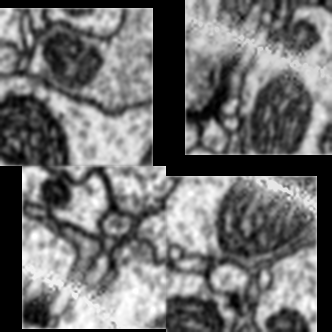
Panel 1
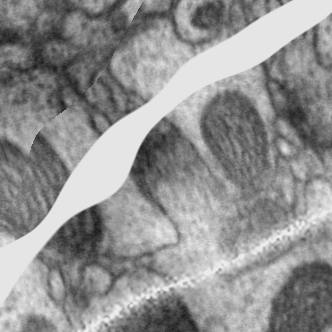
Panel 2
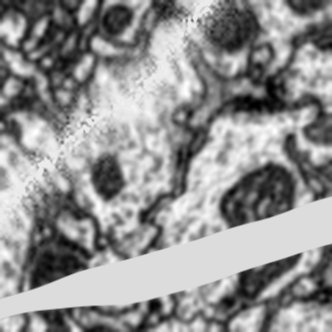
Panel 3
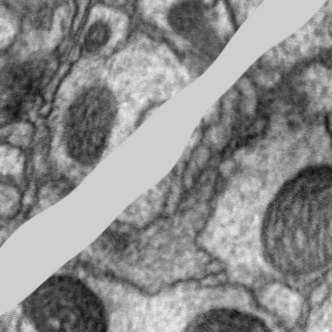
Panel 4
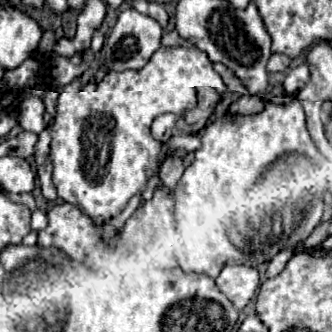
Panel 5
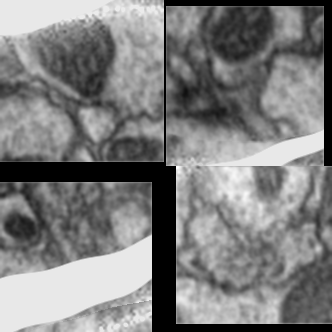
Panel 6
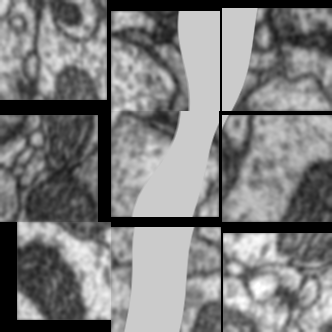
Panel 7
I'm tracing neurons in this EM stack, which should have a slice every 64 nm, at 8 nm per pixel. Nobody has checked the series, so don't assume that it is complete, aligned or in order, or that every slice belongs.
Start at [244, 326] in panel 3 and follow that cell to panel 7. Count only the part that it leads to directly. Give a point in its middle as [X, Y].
[262, 287]

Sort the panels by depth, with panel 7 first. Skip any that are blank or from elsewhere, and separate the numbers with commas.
7, 2, 1, 4, 5, 6, 3

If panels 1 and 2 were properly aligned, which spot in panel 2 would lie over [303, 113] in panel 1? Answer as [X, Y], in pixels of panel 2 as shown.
[209, 131]

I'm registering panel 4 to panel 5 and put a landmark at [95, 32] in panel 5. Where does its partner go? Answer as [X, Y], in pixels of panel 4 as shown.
[67, 29]

